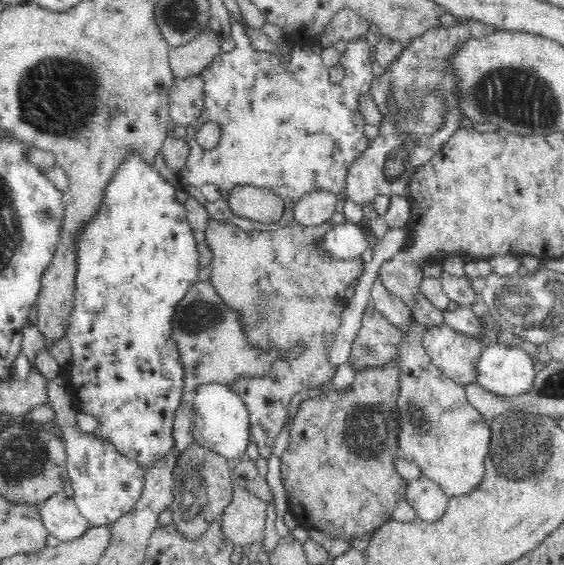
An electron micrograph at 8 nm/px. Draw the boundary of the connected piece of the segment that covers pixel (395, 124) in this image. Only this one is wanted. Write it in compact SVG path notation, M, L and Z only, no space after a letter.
M463 20L455 26L437 26L427 28L420 36L415 36L401 55L389 68L389 72L383 72L379 78L371 82L369 93L373 96L379 112L383 114L383 124L379 127L380 135L376 139L369 140L367 148L357 154L357 158L347 168L347 178L344 179L344 198L358 203L374 201L379 195L403 195L407 193L408 183L411 182L411 174L420 166L423 166L433 155L440 151L444 144L460 130L464 112L460 108L461 100L459 90L459 75L452 68L452 58L462 49L462 46L473 36L467 24Z

